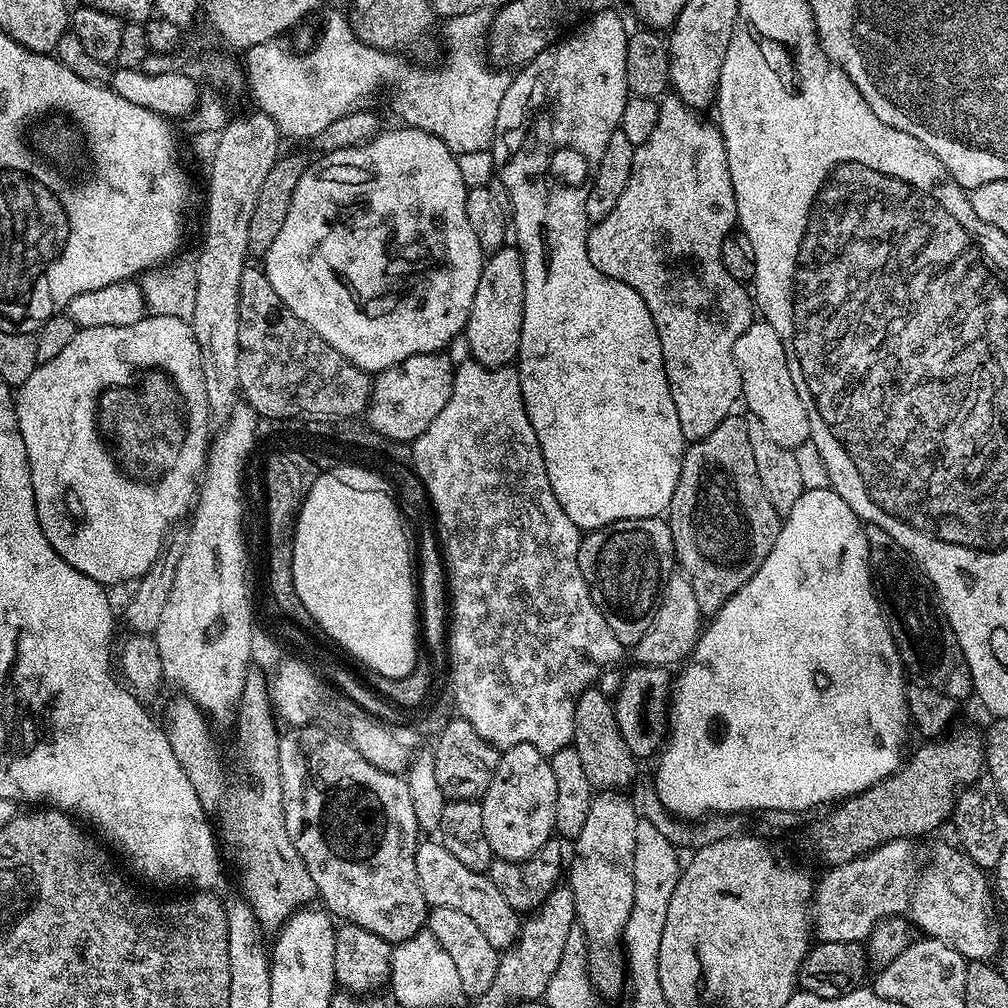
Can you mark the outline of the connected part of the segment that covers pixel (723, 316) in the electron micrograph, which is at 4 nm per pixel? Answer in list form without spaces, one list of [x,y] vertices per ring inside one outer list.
[[[668,94],[659,101],[658,122],[646,142],[636,145],[634,154],[634,166],[630,170],[630,182],[626,182],[626,190],[622,190],[622,198],[618,198],[618,206],[606,214],[606,218],[595,221],[588,229],[586,238],[586,250],[590,254],[590,262],[602,274],[606,274],[615,280],[626,282],[646,302],[646,310],[654,318],[654,326],[658,330],[658,338],[662,342],[662,362],[666,370],[666,378],[670,382],[670,394],[674,398],[674,406],[678,410],[678,426],[682,426],[682,434],[685,441],[701,440],[706,434],[716,429],[722,418],[733,415],[732,408],[742,400],[742,378],[734,358],[734,342],[738,342],[738,334],[746,330],[754,319],[754,300],[749,289],[743,283],[736,281],[726,272],[722,264],[722,244],[728,233],[737,227],[736,199],[734,198],[734,186],[730,178],[730,162],[726,158],[726,146],[719,127],[707,120],[707,115],[701,114],[697,109],[686,106],[675,94]]]

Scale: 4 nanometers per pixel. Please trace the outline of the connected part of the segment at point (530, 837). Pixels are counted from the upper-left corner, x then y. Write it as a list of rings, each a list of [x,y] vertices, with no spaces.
[[[529,744],[507,749],[482,798],[482,826],[486,826],[486,839],[490,841],[493,857],[525,860],[547,840],[553,839],[556,832],[554,802],[558,802],[558,789],[551,759]]]

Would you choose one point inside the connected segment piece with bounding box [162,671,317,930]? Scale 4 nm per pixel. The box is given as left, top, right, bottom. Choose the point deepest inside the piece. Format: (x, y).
(274, 879)

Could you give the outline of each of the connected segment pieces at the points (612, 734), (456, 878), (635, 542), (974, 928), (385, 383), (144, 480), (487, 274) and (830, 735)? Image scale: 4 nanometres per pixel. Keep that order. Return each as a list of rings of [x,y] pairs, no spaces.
[[[598,687],[587,688],[578,698],[574,710],[574,734],[571,747],[578,750],[578,758],[586,769],[586,778],[590,778],[593,789],[624,790],[636,776],[637,757],[633,756],[630,746],[618,730],[616,715],[612,709],[613,701]]]
[[[424,838],[416,845],[414,854],[414,870],[418,870],[418,886],[422,886],[422,898],[432,908],[449,908],[462,910],[482,935],[488,939],[490,946],[503,950],[516,941],[522,923],[521,913],[506,902],[505,896],[498,891],[498,886],[490,882],[490,878],[483,872],[466,870],[450,850],[436,838]]]
[[[660,516],[619,520],[605,528],[589,531],[581,539],[578,566],[592,591],[594,602],[614,630],[614,638],[625,646],[635,646],[650,630],[660,605],[664,584],[677,563],[667,519]]]
[[[940,844],[932,852],[932,861],[925,863],[922,868],[922,875],[917,883],[915,892],[912,893],[912,902],[910,905],[910,920],[917,929],[920,928],[925,937],[931,938],[933,940],[945,940],[947,944],[952,944],[960,953],[964,956],[965,960],[971,962],[973,960],[987,960],[991,961],[993,959],[992,955],[1000,948],[1000,924],[996,921],[996,908],[992,905],[992,900],[994,902],[994,892],[990,887],[990,880],[986,877],[985,869],[982,869],[972,861],[970,857],[966,855],[959,847],[953,846],[951,848],[948,844]]]
[[[444,352],[414,354],[401,364],[375,373],[366,424],[386,439],[399,442],[417,440],[422,430],[426,430],[426,426],[430,426],[430,422],[438,418],[442,406],[446,406],[453,386],[454,369],[447,354]]]
[[[145,315],[143,320],[130,326],[94,326],[93,328],[77,328],[70,343],[45,364],[37,363],[34,374],[19,385],[14,396],[18,430],[22,434],[22,442],[26,442],[26,454],[30,466],[30,482],[36,499],[38,522],[42,526],[42,534],[46,534],[46,542],[62,554],[74,570],[86,574],[86,578],[94,578],[94,582],[105,586],[135,582],[150,570],[150,566],[160,556],[165,547],[164,535],[168,527],[193,507],[194,497],[198,492],[198,481],[206,467],[210,447],[210,417],[206,396],[205,379],[202,376],[202,361],[198,342],[194,338],[194,330],[189,322],[178,318]]]
[[[515,246],[499,248],[485,259],[484,269],[478,278],[478,290],[474,290],[474,302],[470,306],[468,324],[462,335],[470,342],[472,359],[487,368],[507,368],[520,355],[522,342],[522,318],[524,317],[524,267],[520,250]]]
[[[832,487],[822,490],[804,489],[802,498],[794,502],[794,510],[783,517],[774,550],[766,554],[766,562],[762,562],[754,578],[750,578],[750,582],[734,593],[709,620],[712,621],[709,624],[707,621],[706,627],[696,639],[695,652],[679,669],[680,676],[678,672],[675,677],[670,693],[670,735],[665,739],[655,761],[654,793],[667,813],[684,822],[696,822],[713,813],[755,814],[784,810],[804,814],[807,808],[816,808],[819,804],[832,806],[862,793],[900,767],[900,751],[904,748],[904,739],[910,733],[908,689],[904,680],[906,669],[872,586],[864,524]]]

